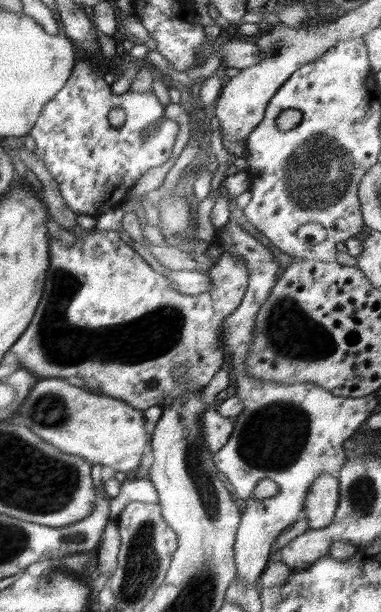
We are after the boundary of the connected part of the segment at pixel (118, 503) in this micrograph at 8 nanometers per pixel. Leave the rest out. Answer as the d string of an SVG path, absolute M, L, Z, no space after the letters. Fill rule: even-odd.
M135 479L133 481L125 480L121 483L121 490L117 497L111 499L111 508L109 514L111 518L119 515L123 507L131 501L146 503L159 503L157 490L153 482L149 479Z

